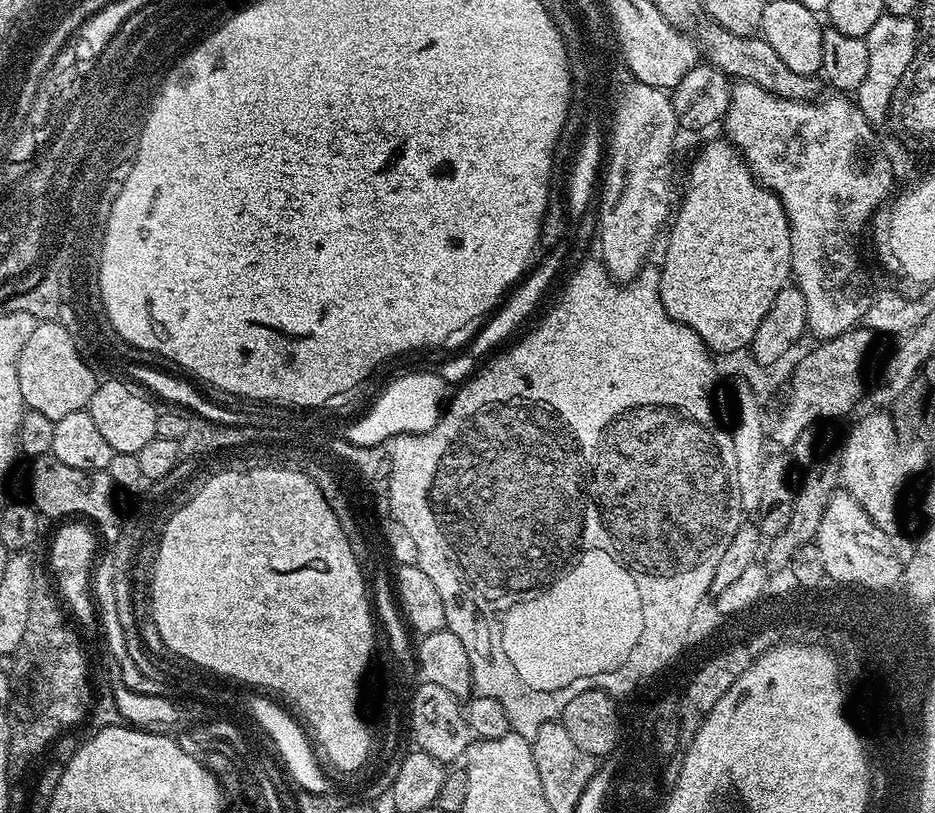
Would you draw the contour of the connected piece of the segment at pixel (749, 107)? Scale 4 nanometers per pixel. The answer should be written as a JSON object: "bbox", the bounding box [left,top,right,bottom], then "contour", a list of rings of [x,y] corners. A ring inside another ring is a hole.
{"bbox":[722,82,892,341],"contour":[[[736,82],[731,85],[728,112],[722,119],[723,135],[743,156],[752,175],[779,198],[786,210],[792,231],[791,279],[806,298],[807,331],[821,341],[857,327],[872,308],[868,275],[860,272],[857,263],[858,246],[872,217],[892,196],[890,162],[877,148],[874,125],[847,95],[828,95],[823,97],[824,104],[804,103],[776,97],[762,86]]]}

